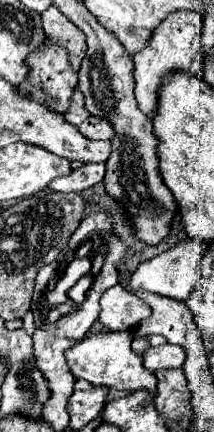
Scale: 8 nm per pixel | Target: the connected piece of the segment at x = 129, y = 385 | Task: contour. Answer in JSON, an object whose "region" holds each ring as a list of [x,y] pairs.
{"region":[[[129,331],[87,333],[81,341],[75,341],[73,349],[65,351],[65,359],[75,377],[87,379],[93,385],[107,385],[125,391],[149,389],[151,393],[155,393],[157,379],[149,369],[145,369],[143,359],[131,351],[131,341],[133,337]]]}

